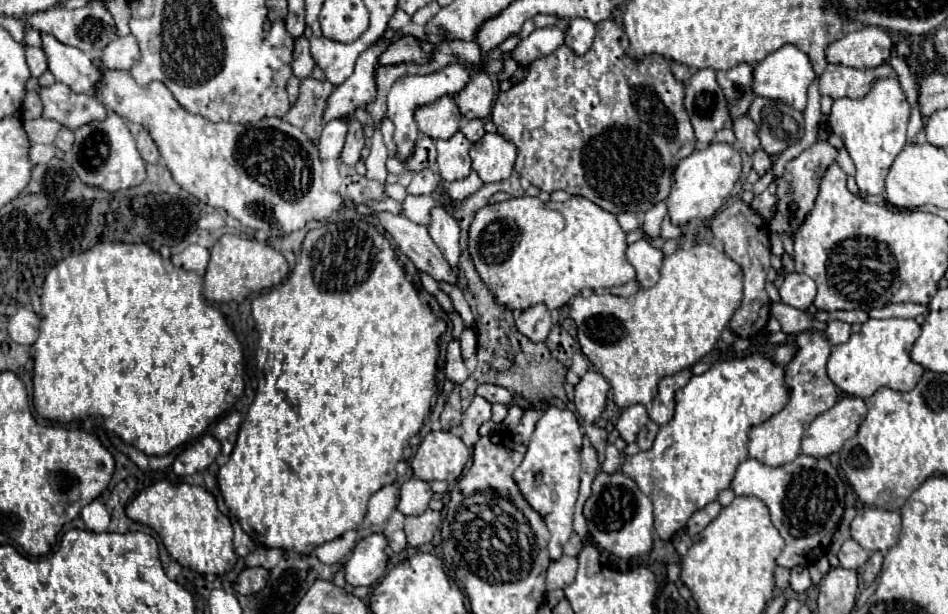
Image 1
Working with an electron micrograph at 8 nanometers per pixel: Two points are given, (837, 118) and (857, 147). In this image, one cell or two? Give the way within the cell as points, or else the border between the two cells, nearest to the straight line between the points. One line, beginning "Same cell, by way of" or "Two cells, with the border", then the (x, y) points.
Same cell, by way of (854, 131)

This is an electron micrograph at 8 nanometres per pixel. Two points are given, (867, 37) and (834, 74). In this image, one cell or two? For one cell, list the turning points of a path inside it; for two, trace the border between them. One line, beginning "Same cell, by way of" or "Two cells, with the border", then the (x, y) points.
Two cells, with the border (829, 63), (843, 64), (844, 66), (851, 66), (852, 68), (864, 69), (875, 68), (876, 66), (880, 66), (880, 64), (889, 61)

